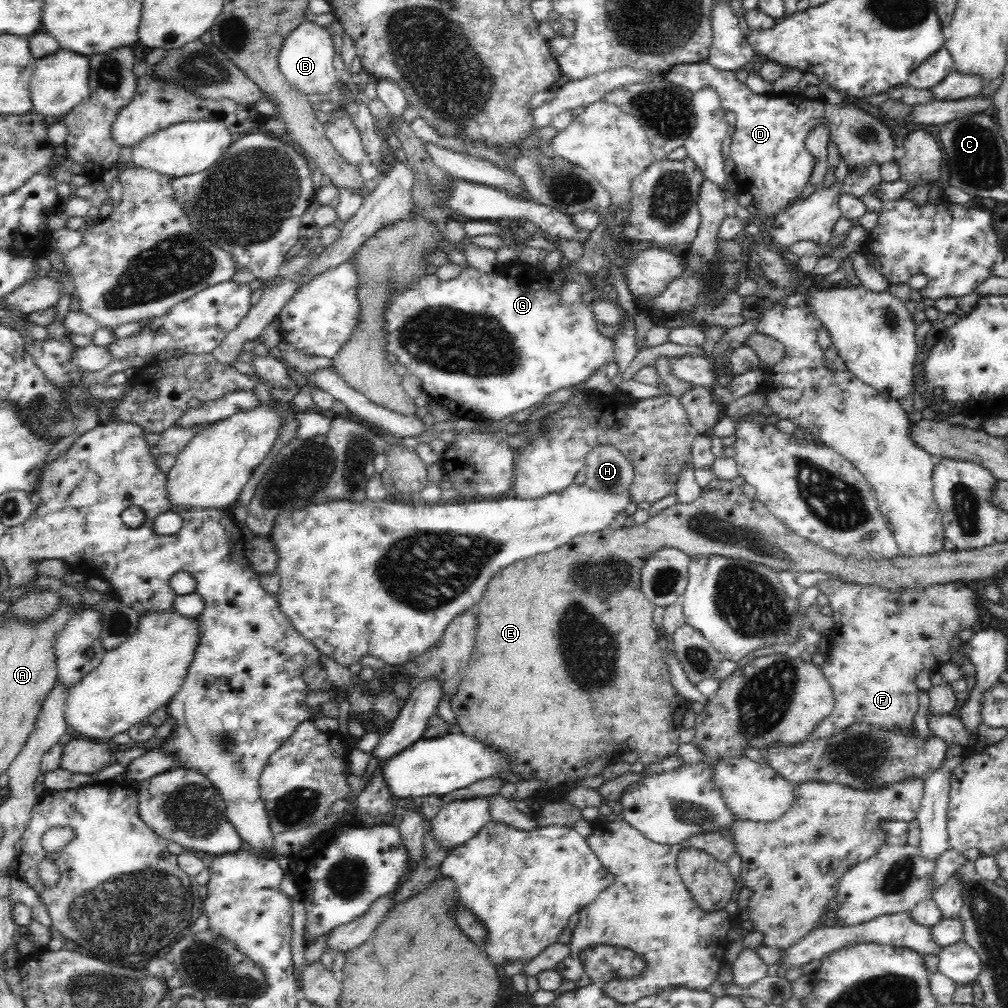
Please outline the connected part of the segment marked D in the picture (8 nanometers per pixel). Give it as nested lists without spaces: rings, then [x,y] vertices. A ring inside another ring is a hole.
[[[707,62],[702,64],[678,64],[673,66],[672,70],[665,73],[664,78],[670,82],[686,88],[688,90],[697,91],[708,85],[712,89],[716,89],[716,93],[720,95],[722,109],[726,112],[732,112],[736,115],[737,124],[735,126],[736,133],[731,138],[730,156],[732,164],[734,164],[734,172],[732,177],[736,180],[740,192],[748,192],[752,195],[752,204],[758,212],[766,212],[767,216],[776,214],[782,211],[783,206],[787,202],[791,202],[798,196],[809,183],[810,176],[816,167],[816,158],[807,148],[807,139],[809,135],[816,131],[819,127],[828,131],[828,142],[826,145],[831,145],[836,148],[841,161],[848,167],[849,173],[854,173],[857,169],[862,169],[868,162],[882,168],[889,162],[896,162],[899,154],[902,152],[894,139],[891,128],[886,126],[881,119],[872,116],[850,102],[840,102],[840,104],[829,104],[828,98],[823,96],[792,98],[790,93],[768,93],[756,94],[750,90],[750,87],[745,82],[740,82],[735,77],[735,71],[716,70]]]

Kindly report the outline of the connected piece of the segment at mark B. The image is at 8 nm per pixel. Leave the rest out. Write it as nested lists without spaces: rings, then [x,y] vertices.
[[[307,20],[284,39],[277,56],[277,67],[293,90],[306,97],[326,96],[336,90],[336,82],[339,82],[333,66],[335,52],[330,30]]]

